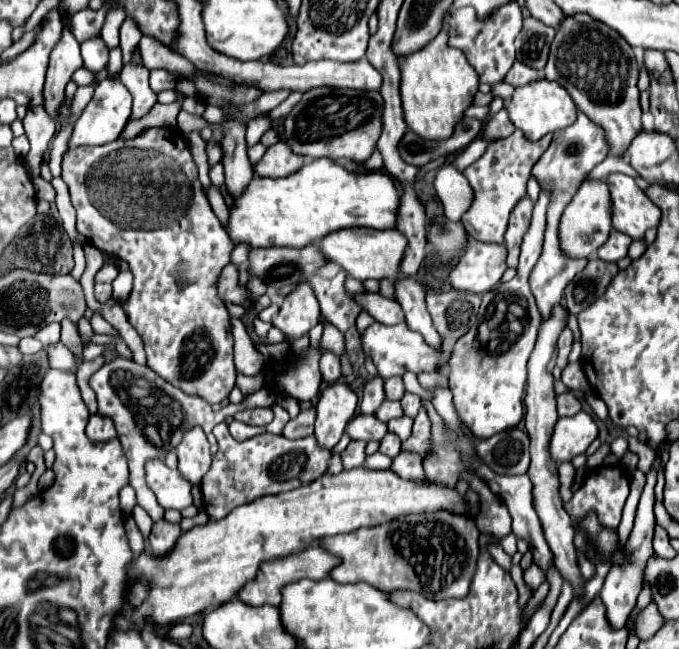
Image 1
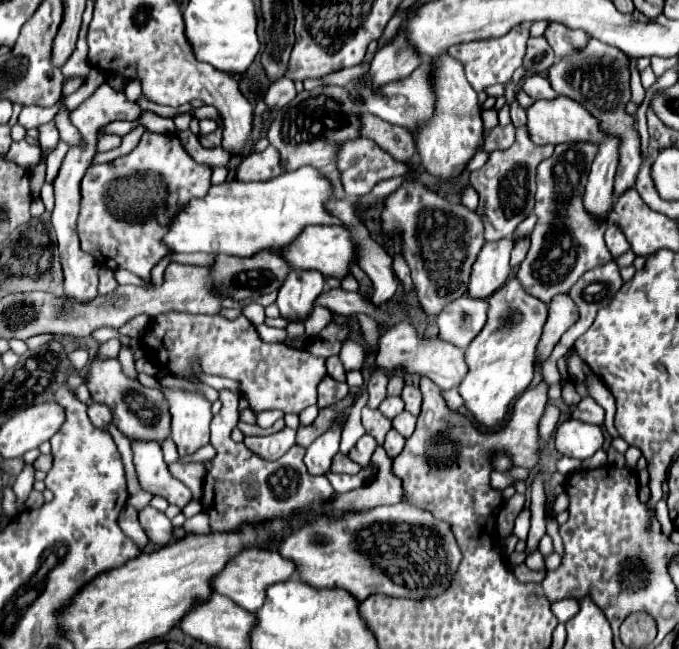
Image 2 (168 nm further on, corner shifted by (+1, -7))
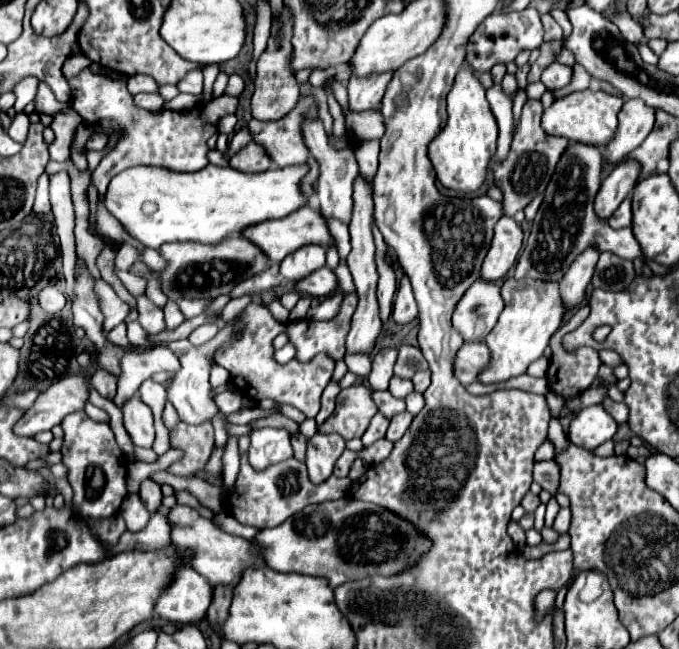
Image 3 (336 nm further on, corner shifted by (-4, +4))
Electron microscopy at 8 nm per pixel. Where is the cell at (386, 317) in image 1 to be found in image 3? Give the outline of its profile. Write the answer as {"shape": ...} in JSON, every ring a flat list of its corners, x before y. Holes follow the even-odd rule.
{"shape":[[321,267,315,273,309,273,301,281,297,281,295,289,311,297,327,297,329,293,333,293,333,289,337,289,337,277,329,267]]}

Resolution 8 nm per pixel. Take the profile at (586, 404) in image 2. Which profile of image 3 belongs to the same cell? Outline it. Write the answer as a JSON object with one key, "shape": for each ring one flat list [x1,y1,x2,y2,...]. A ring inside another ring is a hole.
{"shape":[[605,399,603,401,603,407,605,407,605,411,609,411,611,415,613,415,613,419,621,425,621,423,627,423,627,417,629,417,629,409,627,409,627,405,625,403,615,403,613,399]]}

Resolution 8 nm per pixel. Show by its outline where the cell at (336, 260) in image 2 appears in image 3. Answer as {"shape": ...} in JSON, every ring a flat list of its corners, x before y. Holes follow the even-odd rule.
{"shape":[[309,205,289,213,287,217,273,219,273,221,261,221,257,225,249,225,249,229,241,231,241,237,251,241,253,245,257,245,271,263,281,263,285,255,289,255,289,253,293,253,299,247,309,245,309,243,315,243,315,245,333,245,333,237,331,237,329,229,327,229,325,219,319,215,319,211,311,209]]}

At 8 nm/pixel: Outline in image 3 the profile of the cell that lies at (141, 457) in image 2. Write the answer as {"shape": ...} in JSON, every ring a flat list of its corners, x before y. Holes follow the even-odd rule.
{"shape":[[135,393,129,397,123,407,123,425,131,437,131,441,139,447,153,447,155,429,153,429,153,413,151,409,141,401,141,397]]}

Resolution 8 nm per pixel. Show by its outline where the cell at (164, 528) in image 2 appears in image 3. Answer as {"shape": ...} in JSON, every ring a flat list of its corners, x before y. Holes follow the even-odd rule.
{"shape":[[145,479,145,481,141,483,141,489,139,489,139,497,143,499,145,507,147,507,151,513,155,513,155,511,157,511,157,507,161,505,161,499,163,499,159,483,155,483,153,479]]}

